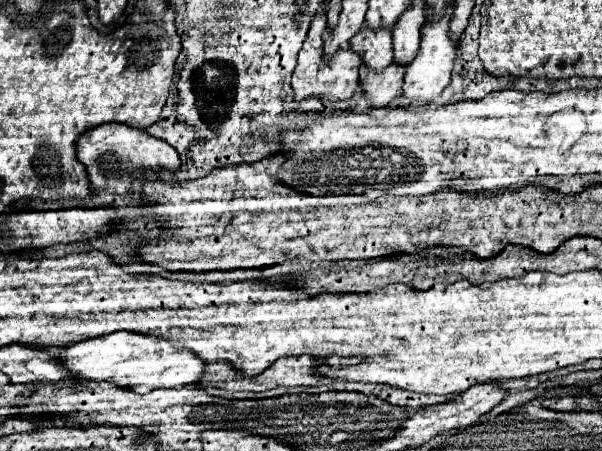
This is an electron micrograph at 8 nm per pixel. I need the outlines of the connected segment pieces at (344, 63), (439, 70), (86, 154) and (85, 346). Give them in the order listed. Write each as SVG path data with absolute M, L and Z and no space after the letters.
M316 14L308 36L304 40L304 46L298 54L298 66L292 74L292 90L294 90L294 98L298 102L306 100L306 98L318 98L330 104L336 104L340 100L348 100L352 98L354 90L358 88L358 68L360 68L360 56L356 52L348 50L340 50L334 54L334 58L330 58L328 62L322 60L322 32L326 28L326 16L324 14Z
M448 6L448 14L436 22L436 24L424 24L422 26L422 42L418 56L406 66L406 76L402 84L402 96L408 100L434 100L442 94L442 90L450 82L450 72L456 60L456 46L448 38L448 20L452 14L452 6Z
M102 124L84 132L78 138L78 160L86 166L92 190L108 190L120 196L132 192L134 172L138 170L164 168L174 174L180 168L180 156L170 144L124 124Z
M124 330L72 344L64 354L58 354L58 358L76 378L108 380L116 386L132 388L138 394L146 394L154 388L198 386L200 376L204 376L206 368L206 362L200 360L200 356L196 356L194 352L188 352L186 348L176 348L164 338L154 338Z

